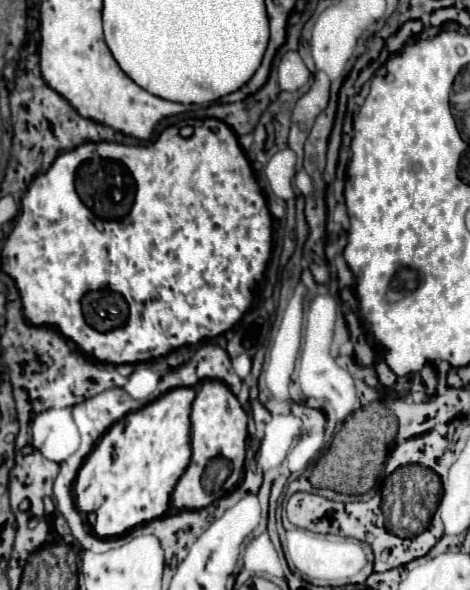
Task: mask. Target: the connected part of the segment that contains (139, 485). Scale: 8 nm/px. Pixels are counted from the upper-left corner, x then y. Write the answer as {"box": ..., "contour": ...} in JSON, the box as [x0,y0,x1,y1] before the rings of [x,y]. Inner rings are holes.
{"box":[75,388,195,538],"contour":[[[175,388],[163,394],[159,400],[143,406],[137,412],[127,414],[119,422],[115,422],[105,436],[99,440],[95,450],[87,456],[81,470],[75,478],[75,502],[77,510],[81,514],[95,514],[93,532],[99,538],[117,538],[127,534],[129,530],[137,528],[139,524],[151,522],[159,516],[163,516],[169,508],[171,492],[179,480],[179,476],[185,472],[191,448],[189,448],[189,412],[191,404],[195,400],[193,388]]]}

